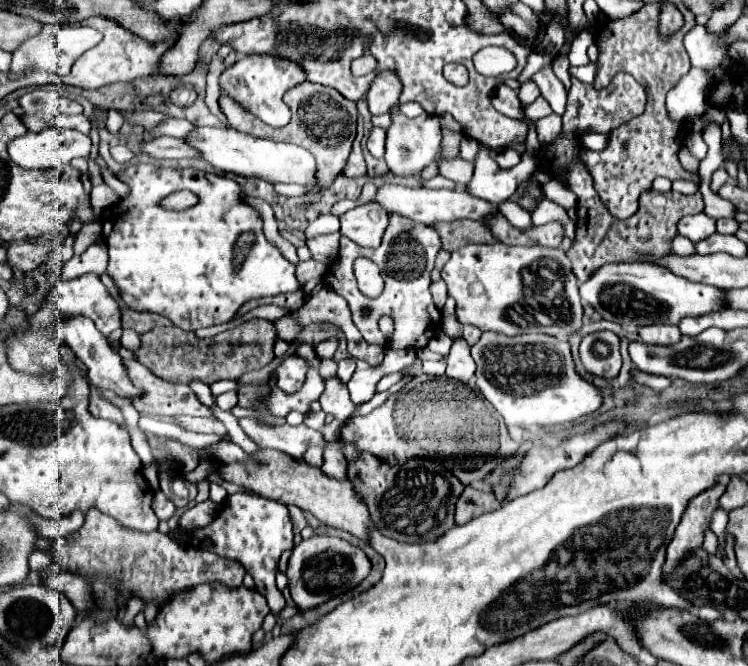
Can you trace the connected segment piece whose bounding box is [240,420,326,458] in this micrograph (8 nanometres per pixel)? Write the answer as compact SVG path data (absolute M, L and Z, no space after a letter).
M240 420L240 426L260 448L274 448L274 450L286 452L294 458L302 458L304 448L308 448L312 444L320 444L320 446L326 444L322 434L318 430L308 428L306 424L268 426L268 424L260 424L256 420Z

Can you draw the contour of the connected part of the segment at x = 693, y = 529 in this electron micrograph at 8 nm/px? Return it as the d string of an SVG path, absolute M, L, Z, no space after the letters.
M716 484L712 490L704 490L704 494L698 494L688 502L688 510L684 512L680 526L676 528L676 534L672 542L668 544L666 552L666 564L664 564L664 578L676 568L676 564L690 554L696 546L702 544L702 536L706 526L710 524L712 512L718 508L718 498L722 496L724 486Z

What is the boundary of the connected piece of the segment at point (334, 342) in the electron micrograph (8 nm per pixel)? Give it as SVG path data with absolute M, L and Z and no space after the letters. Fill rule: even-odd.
M328 338L328 340L322 340L314 346L314 352L320 356L320 358L332 358L334 352L338 350L338 338Z

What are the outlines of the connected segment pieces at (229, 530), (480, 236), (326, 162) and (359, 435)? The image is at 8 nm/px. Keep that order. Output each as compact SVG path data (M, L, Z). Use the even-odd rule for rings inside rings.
M236 492L224 500L224 508L216 520L204 528L202 540L210 542L210 550L214 554L240 560L246 566L246 572L254 578L256 590L260 590L268 600L272 614L280 614L286 600L276 586L276 570L280 554L284 550L292 550L292 522L284 504L254 492Z
M460 220L460 222L438 222L432 226L442 240L442 248L448 252L454 252L466 244L486 244L496 242L496 238L490 234L482 222L472 220Z
M302 82L290 88L284 94L284 102L292 110L292 120L284 128L272 128L260 122L258 118L254 118L250 112L246 112L240 104L236 104L228 96L220 98L220 108L226 114L230 126L236 130L248 132L258 138L270 138L274 142L292 142L312 152L318 164L318 184L328 186L336 178L336 174L342 172L346 158L350 154L354 136L356 136L356 104L346 100L332 88L324 88L322 84L312 84L312 82Z
M390 396L390 400L372 410L370 416L350 418L340 432L340 442L354 444L358 452L370 452L384 460L386 440L402 440L394 424L394 404L396 396Z

